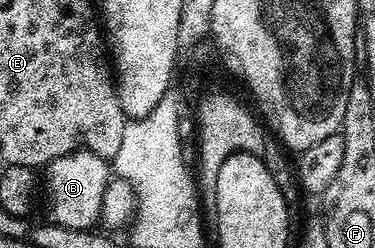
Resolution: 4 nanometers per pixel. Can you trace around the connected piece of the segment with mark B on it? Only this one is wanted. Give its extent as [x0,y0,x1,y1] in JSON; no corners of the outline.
[45,150,111,230]

